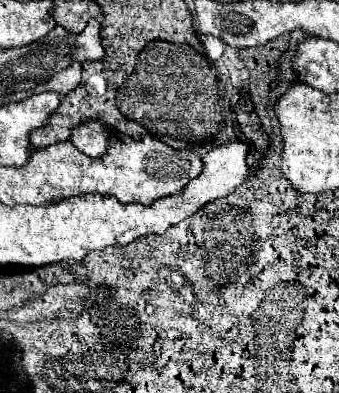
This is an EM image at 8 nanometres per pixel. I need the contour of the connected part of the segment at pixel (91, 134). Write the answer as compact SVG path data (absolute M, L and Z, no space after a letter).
M95 119L83 121L71 129L71 143L91 159L103 157L109 145L109 129Z

